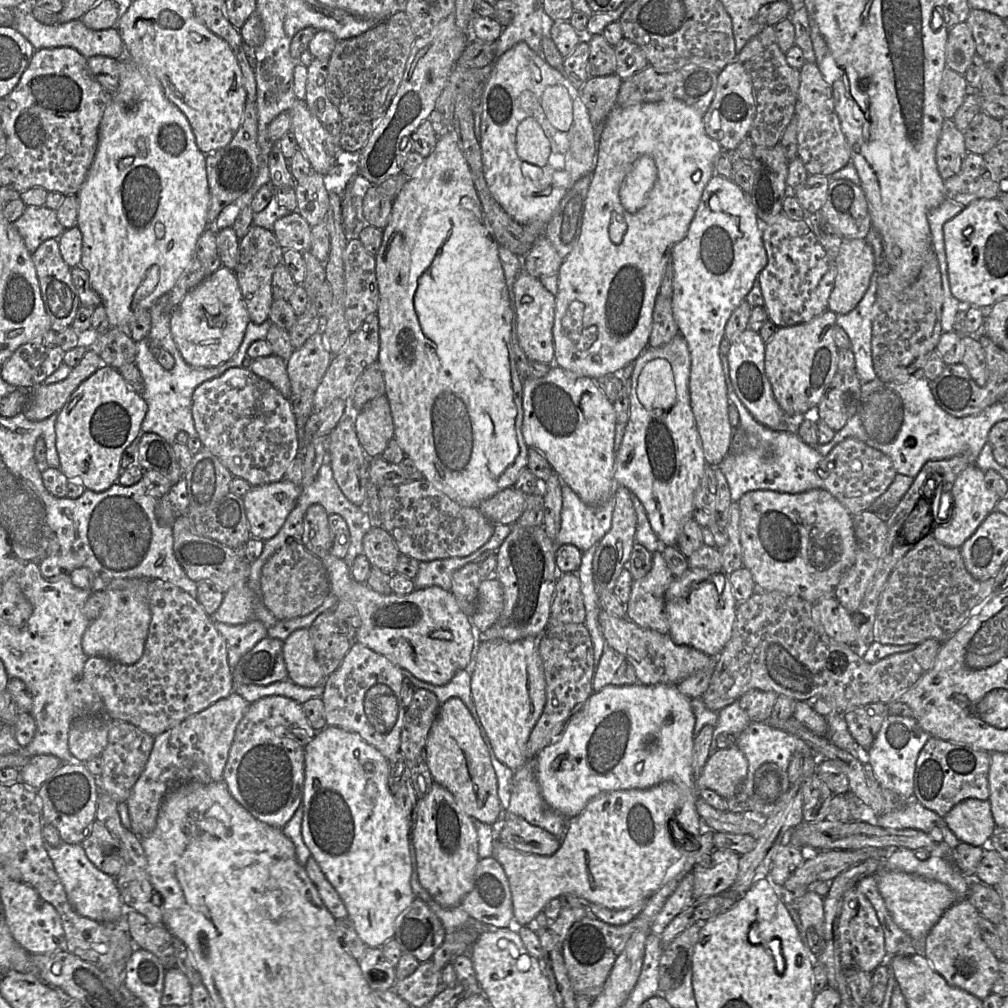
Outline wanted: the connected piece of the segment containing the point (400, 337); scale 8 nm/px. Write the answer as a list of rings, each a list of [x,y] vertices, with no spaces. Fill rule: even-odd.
[[[454,129],[438,137],[433,151],[425,158],[417,175],[408,180],[393,200],[392,211],[376,259],[376,278],[379,288],[379,304],[376,315],[379,320],[380,350],[378,362],[385,381],[385,395],[389,401],[394,439],[405,455],[413,460],[424,479],[454,501],[466,507],[478,508],[479,504],[502,490],[512,488],[520,473],[527,468],[528,446],[522,431],[515,430],[517,408],[523,408],[523,380],[517,370],[511,344],[512,313],[503,268],[499,259],[499,243],[482,208],[474,186],[469,165],[458,145]]]

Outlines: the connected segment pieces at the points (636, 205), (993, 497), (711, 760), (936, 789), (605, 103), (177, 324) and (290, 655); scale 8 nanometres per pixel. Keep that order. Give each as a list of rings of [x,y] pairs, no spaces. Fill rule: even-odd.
[[[642,155],[634,162],[620,189],[620,200],[626,211],[637,213],[645,206],[657,175],[651,156]]]
[[[976,464],[970,465],[963,470],[954,482],[953,489],[953,515],[949,524],[936,525],[933,534],[935,539],[941,544],[961,548],[964,542],[969,539],[994,510],[1000,501],[999,496],[991,490],[985,481],[985,472]]]
[[[738,747],[717,750],[709,755],[702,771],[696,777],[696,787],[711,789],[724,799],[741,791],[748,775],[748,761]]]
[[[930,737],[919,752],[914,772],[913,796],[927,809],[945,815],[967,798],[989,799],[990,753],[965,743]]]
[[[617,74],[590,76],[579,88],[581,99],[588,109],[592,124],[603,124],[606,116],[617,105],[622,83]]]
[[[221,266],[188,291],[174,308],[170,317],[170,330],[187,364],[193,367],[215,367],[236,353],[249,321],[249,313],[235,272]]]
[[[298,629],[283,642],[288,679],[305,688],[324,685],[326,676],[317,659],[309,629]]]

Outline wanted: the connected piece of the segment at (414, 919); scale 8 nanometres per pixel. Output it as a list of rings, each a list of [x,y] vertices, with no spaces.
[[[415,898],[395,920],[394,939],[402,954],[411,955],[420,963],[432,959],[445,935],[440,919],[420,898]]]

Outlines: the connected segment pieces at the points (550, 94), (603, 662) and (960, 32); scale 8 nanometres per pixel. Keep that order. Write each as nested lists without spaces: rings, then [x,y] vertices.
[[[562,85],[548,86],[541,98],[540,105],[552,126],[567,131],[573,120],[572,100]]]
[[[606,646],[592,680],[593,692],[607,685],[624,686],[638,683],[633,666],[614,649]]]
[[[967,22],[950,28],[946,44],[947,68],[965,76],[976,54],[976,44]]]

